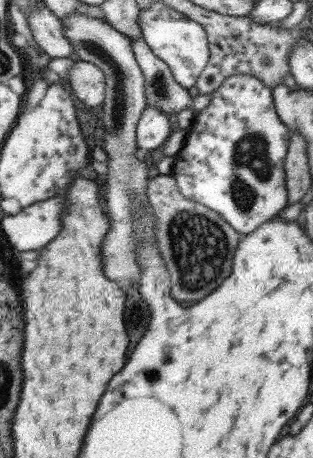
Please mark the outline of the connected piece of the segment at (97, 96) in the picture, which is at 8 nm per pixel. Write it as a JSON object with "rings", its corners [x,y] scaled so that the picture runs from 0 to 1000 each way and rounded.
{"rings":[[[243,131],[217,159],[224,194],[272,229],[326,234],[339,216],[339,162],[297,138]]]}

